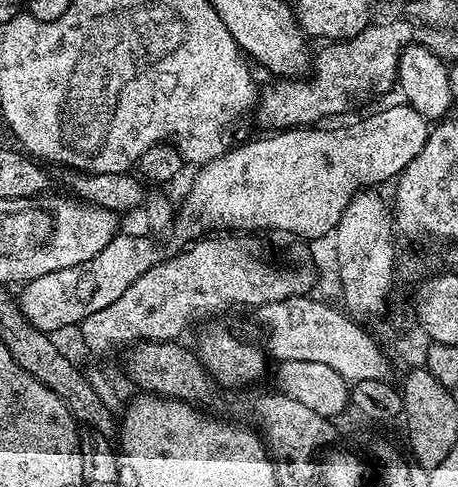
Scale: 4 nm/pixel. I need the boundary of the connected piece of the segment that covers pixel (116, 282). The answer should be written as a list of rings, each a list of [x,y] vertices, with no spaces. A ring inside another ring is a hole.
[[[116,234],[114,239],[89,261],[81,261],[81,265],[69,265],[69,269],[57,269],[53,273],[45,273],[45,277],[32,279],[17,295],[17,302],[23,316],[38,331],[56,333],[62,327],[78,328],[85,317],[93,317],[93,313],[105,309],[105,305],[113,305],[137,277],[149,273],[161,262],[160,244],[145,236],[129,236]]]

